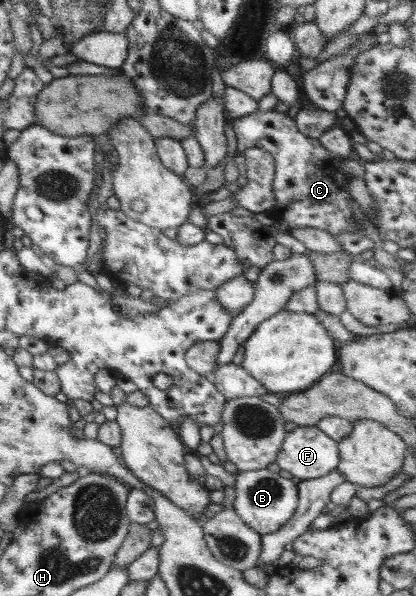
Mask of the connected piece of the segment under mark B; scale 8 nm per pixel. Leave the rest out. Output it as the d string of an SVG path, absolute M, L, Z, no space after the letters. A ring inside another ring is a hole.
M265 469L239 472L235 475L234 510L237 515L259 535L281 529L296 512L298 487L291 479Z

